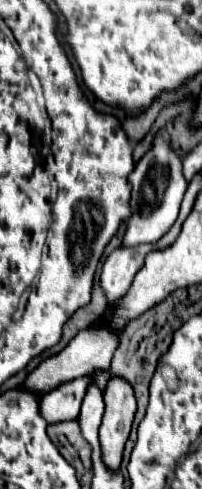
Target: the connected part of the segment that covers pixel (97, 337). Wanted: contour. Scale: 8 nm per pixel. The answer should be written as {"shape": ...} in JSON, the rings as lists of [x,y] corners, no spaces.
{"shape":[[[86,328],[86,330],[80,330],[72,340],[70,344],[56,356],[52,358],[46,358],[24,382],[24,386],[28,390],[40,390],[40,392],[50,392],[54,390],[56,386],[68,382],[68,380],[74,380],[78,376],[86,376],[86,374],[92,374],[94,370],[102,368],[102,370],[108,370],[110,368],[110,358],[114,354],[118,346],[118,334],[114,334],[110,328]]]}

